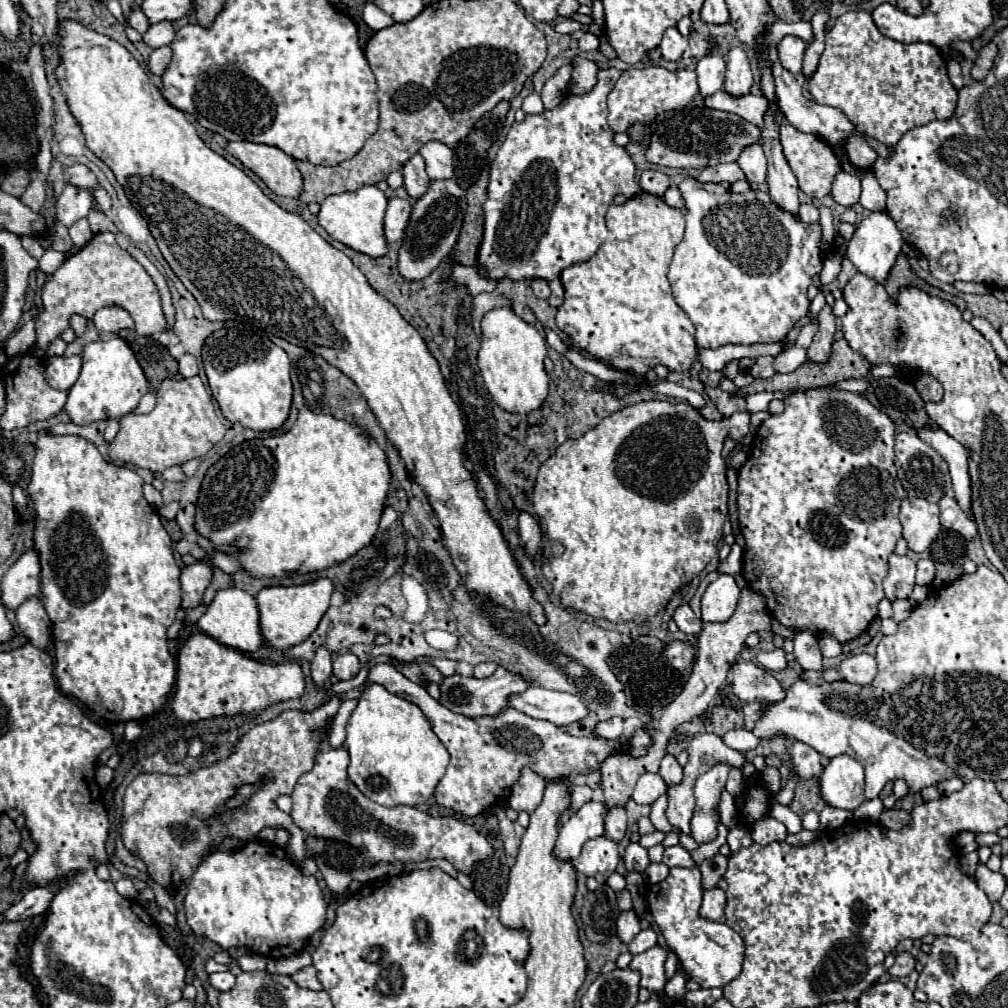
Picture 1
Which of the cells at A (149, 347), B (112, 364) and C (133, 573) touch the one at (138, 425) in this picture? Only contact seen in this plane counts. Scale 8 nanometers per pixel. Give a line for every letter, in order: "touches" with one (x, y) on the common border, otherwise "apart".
A: touches (164, 380)
B: touches (125, 414)
C: touches (117, 465)

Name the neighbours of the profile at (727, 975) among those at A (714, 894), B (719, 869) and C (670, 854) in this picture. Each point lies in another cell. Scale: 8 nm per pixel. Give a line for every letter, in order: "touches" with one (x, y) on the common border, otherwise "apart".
A: touches (702, 916)
B: touches (700, 878)
C: touches (682, 866)

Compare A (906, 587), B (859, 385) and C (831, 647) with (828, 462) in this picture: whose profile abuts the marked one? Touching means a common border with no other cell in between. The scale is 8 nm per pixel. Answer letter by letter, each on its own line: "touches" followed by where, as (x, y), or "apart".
A: touches (886, 574)
B: touches (847, 390)
C: touches (831, 634)

